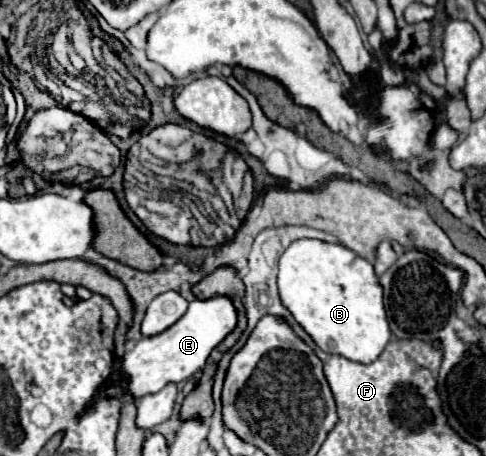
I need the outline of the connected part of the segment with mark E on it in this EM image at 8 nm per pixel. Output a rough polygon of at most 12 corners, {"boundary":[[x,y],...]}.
{"boundary":[[229,297],[117,357],[101,387],[137,401],[187,381],[237,323]]}

